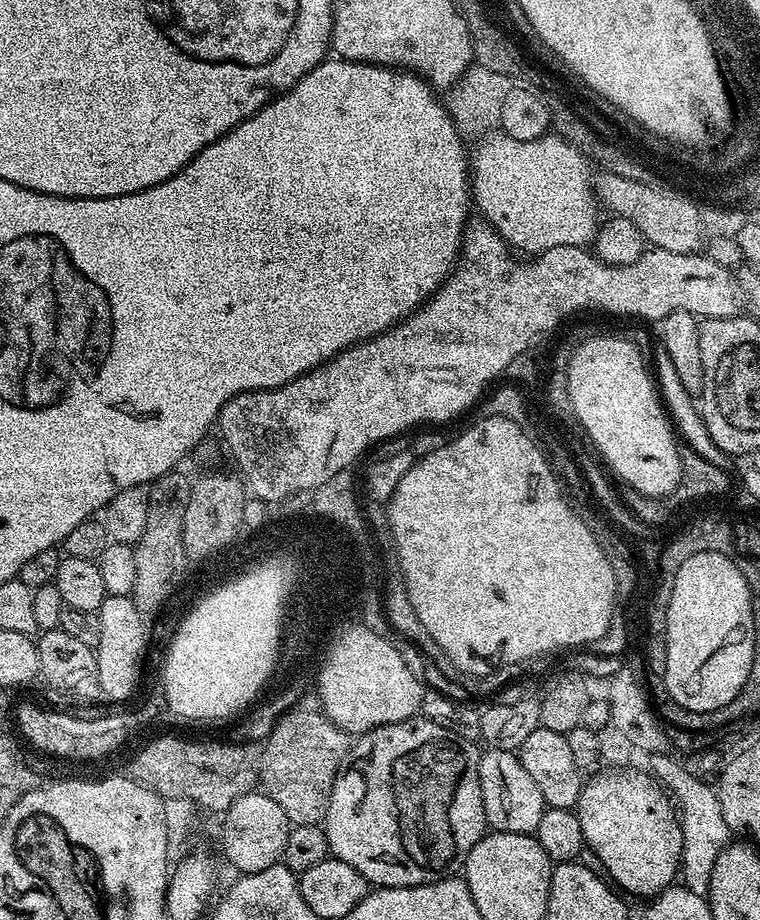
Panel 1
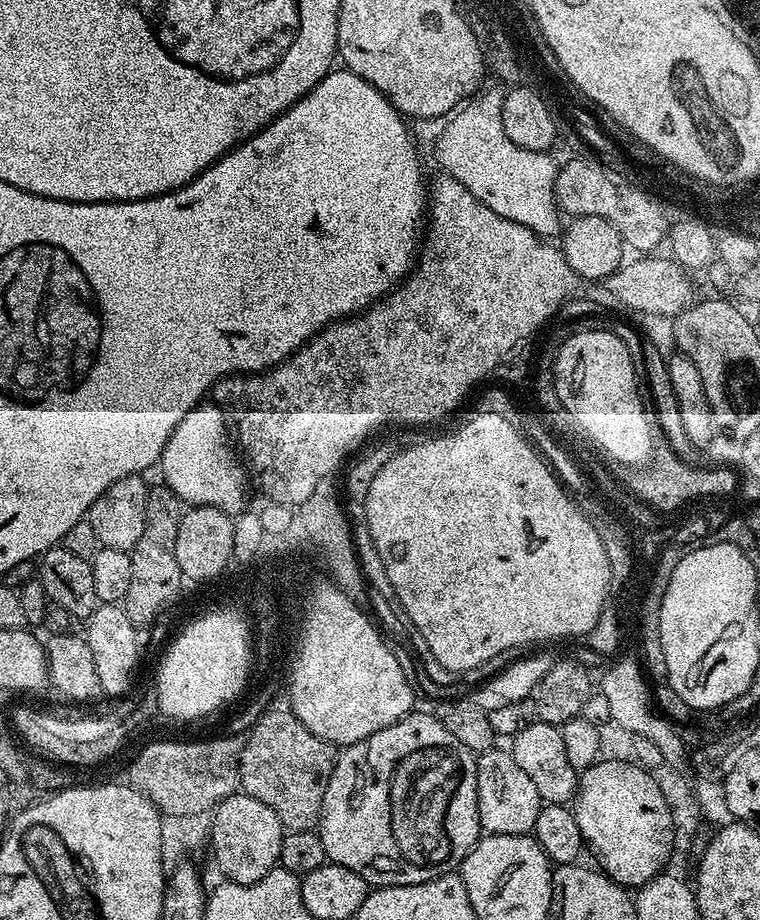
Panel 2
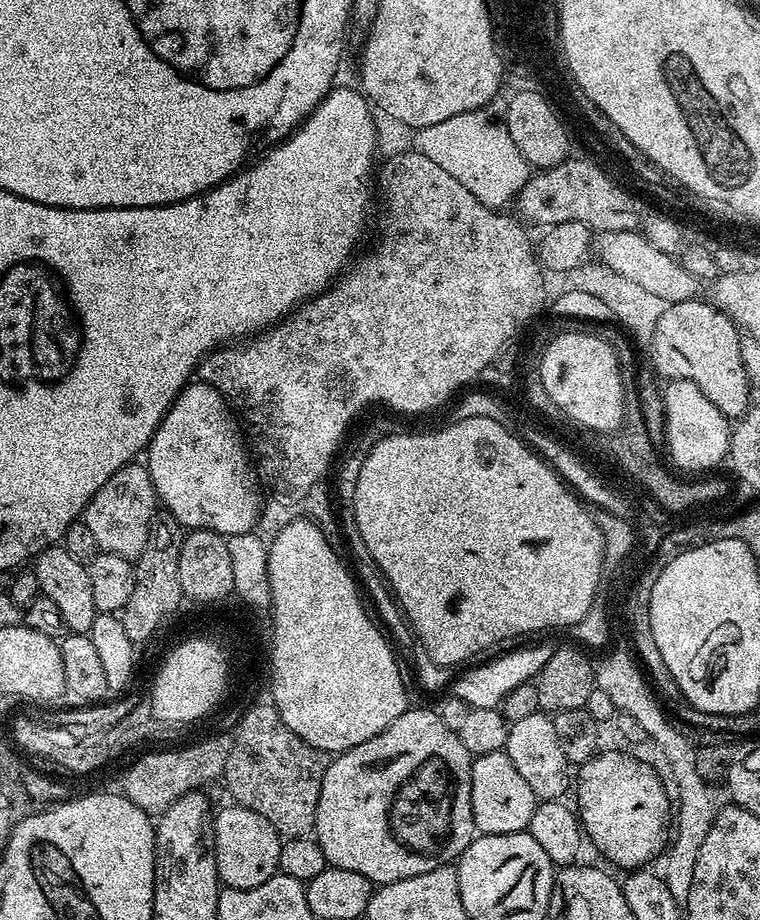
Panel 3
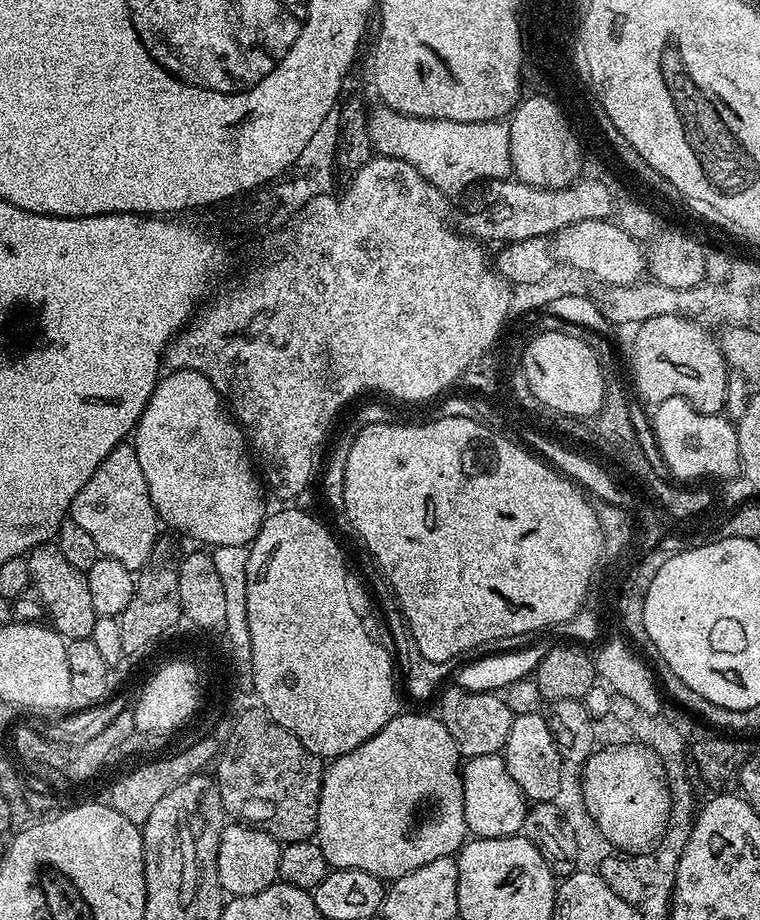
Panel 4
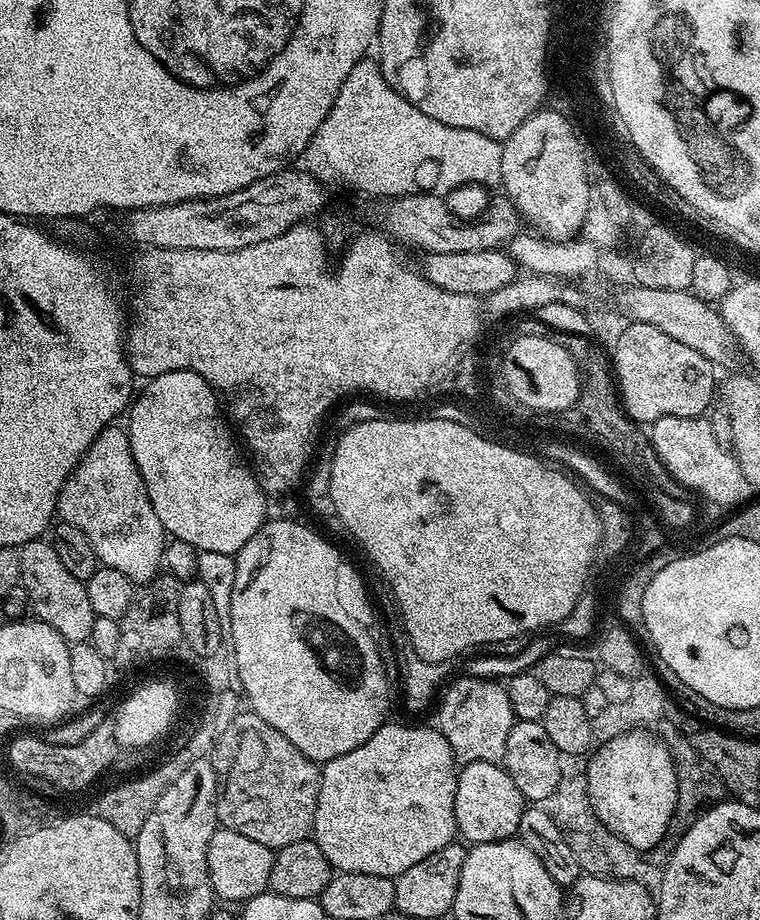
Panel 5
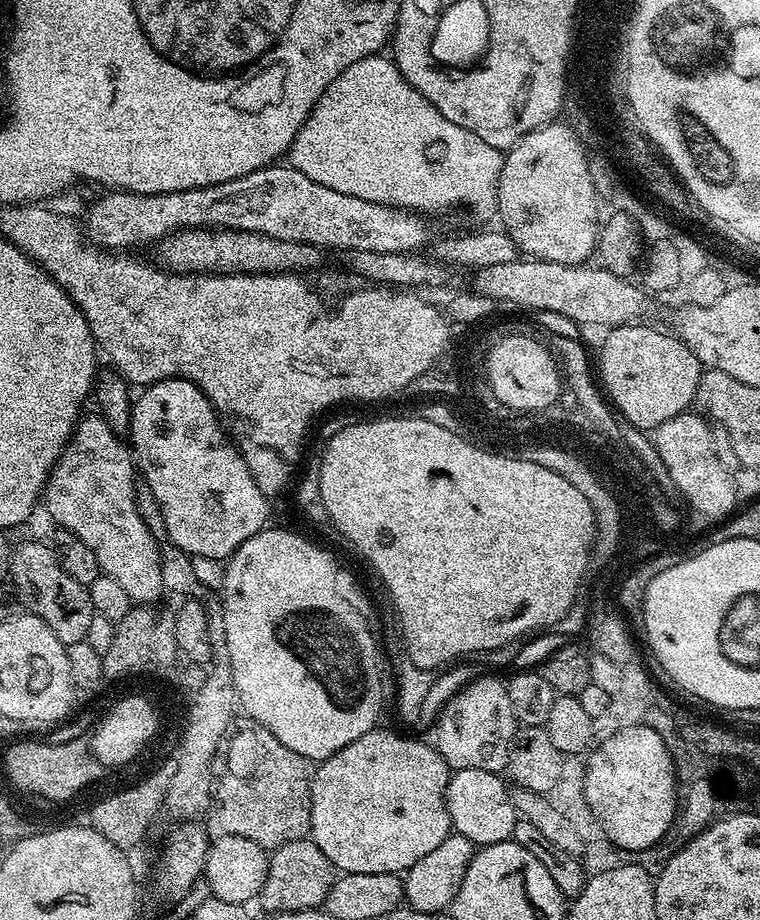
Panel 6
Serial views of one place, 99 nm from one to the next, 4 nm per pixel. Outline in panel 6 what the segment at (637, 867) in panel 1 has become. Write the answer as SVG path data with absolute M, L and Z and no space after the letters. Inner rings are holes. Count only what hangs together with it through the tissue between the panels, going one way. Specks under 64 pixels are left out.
M627 726L626 729L610 734L602 742L601 749L587 757L584 764L584 786L586 802L590 804L594 817L608 835L609 842L625 853L654 846L654 842L658 842L662 834L666 834L676 816L678 785L672 755L668 753L666 742L662 742L660 735L648 726Z

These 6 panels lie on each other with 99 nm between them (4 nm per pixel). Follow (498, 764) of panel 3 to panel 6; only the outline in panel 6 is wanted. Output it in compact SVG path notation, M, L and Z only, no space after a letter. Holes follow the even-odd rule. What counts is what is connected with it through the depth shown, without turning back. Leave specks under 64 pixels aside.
M455 770L446 786L446 810L452 823L452 832L464 836L474 846L497 844L511 840L518 813L509 785L503 775L490 770Z

